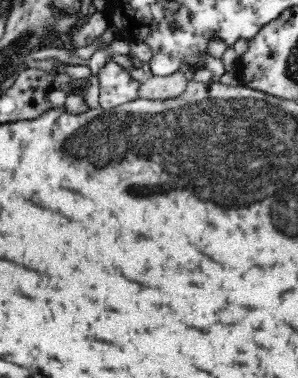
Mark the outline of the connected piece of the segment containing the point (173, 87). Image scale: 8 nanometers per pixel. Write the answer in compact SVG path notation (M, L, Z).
M180 72L168 77L149 76L139 84L137 95L144 100L168 100L180 97L187 88L188 82L188 79Z

